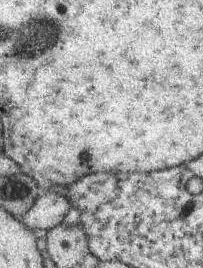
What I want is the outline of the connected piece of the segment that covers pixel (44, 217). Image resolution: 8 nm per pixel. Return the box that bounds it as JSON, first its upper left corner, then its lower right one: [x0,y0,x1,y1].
[23,191,73,231]

